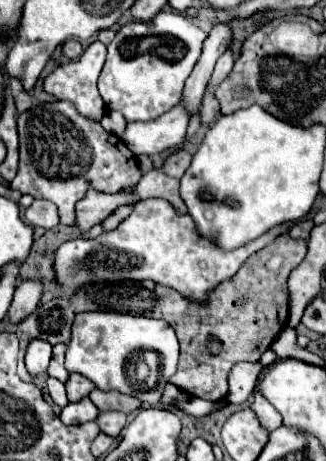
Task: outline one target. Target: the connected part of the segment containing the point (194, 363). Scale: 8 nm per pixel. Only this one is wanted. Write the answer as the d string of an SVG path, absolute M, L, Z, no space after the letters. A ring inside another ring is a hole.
M288 233L280 235L268 247L250 255L232 279L218 283L218 287L208 293L208 299L204 299L204 303L190 303L190 299L184 299L184 295L180 295L178 291L154 281L112 281L84 285L72 297L62 295L38 305L38 309L18 325L16 335L20 341L20 357L24 359L26 347L34 337L44 339L52 345L68 343L72 321L82 311L114 311L156 317L168 321L180 341L178 371L168 381L192 397L220 401L228 393L228 371L232 369L232 365L240 361L260 361L262 353L286 327L290 313L290 295L286 281L290 271L298 267L306 257L306 249L308 247L304 239L292 239ZM210 339L218 339L222 343L222 349L216 355L212 355L208 349Z

